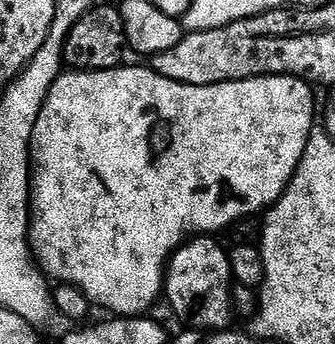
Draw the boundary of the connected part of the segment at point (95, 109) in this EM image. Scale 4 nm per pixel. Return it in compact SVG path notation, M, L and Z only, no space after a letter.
M124 65L111 71L68 70L47 94L45 105L37 117L31 138L31 198L29 200L29 242L33 258L56 284L75 287L90 299L96 308L104 307L115 317L143 317L165 291L167 265L172 255L198 233L207 237L223 231L250 215L266 212L275 203L295 176L297 165L307 148L311 131L317 126L315 95L312 84L294 75L255 73L250 77L235 77L232 83L185 85L169 77L161 77L150 66Z

